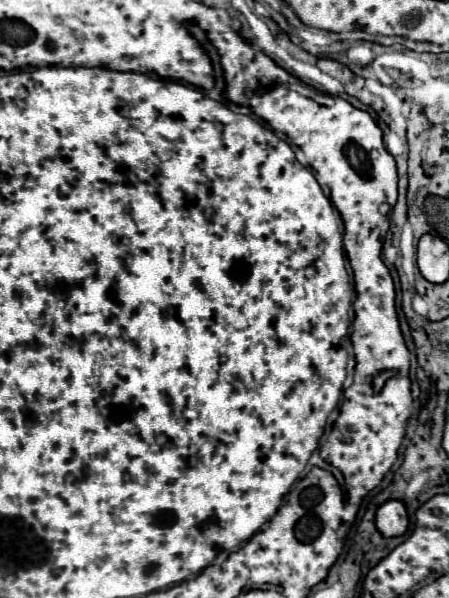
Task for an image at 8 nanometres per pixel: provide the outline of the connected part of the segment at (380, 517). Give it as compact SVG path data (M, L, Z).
M387 500L377 510L377 528L383 536L401 536L409 526L407 510L401 500Z

